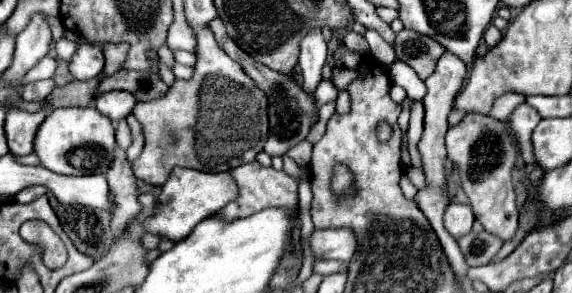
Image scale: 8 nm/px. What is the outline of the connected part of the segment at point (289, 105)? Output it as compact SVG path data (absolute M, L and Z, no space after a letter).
M220 18L212 20L210 22L210 28L212 32L216 34L216 40L220 44L220 48L230 56L234 58L242 68L244 72L264 90L264 94L268 96L268 102L270 102L270 134L268 134L268 140L266 140L266 146L264 146L264 152L270 154L270 156L284 156L292 146L296 146L298 142L302 142L312 124L314 124L314 98L304 94L304 90L300 90L300 86L296 84L296 80L292 76L280 76L280 72L274 72L270 70L268 66L262 66L258 64L250 54L246 54L242 48L236 46L236 42L226 34L226 28L222 24Z

